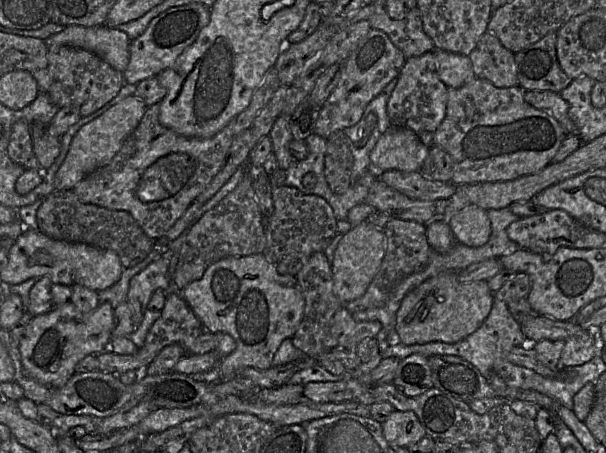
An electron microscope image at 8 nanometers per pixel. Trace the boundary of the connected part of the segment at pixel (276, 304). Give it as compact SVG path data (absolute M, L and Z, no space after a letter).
M261 254L227 257L211 264L201 279L188 284L182 297L201 321L205 331L224 332L233 337L236 349L218 363L220 380L231 380L245 367L266 370L272 366L273 357L286 338L297 331L303 318L305 300L295 277L281 275Z

